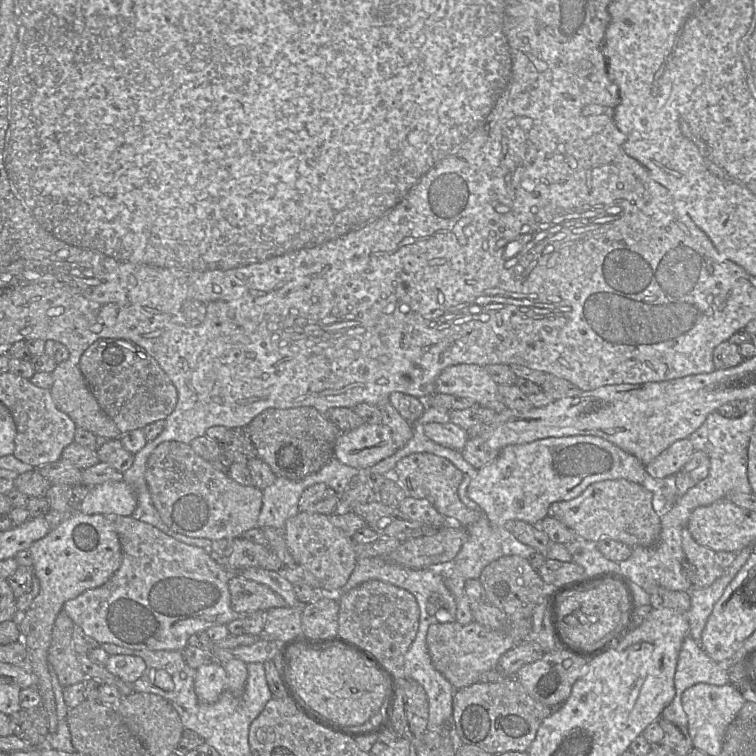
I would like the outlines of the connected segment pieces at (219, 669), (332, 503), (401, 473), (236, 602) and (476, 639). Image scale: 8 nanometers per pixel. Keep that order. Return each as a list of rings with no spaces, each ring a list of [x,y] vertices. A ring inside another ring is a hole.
[[[222,663],[202,665],[196,669],[194,687],[200,702],[217,702],[226,686],[227,673]]]
[[[324,483],[305,489],[298,502],[299,511],[328,516],[340,511],[340,495]]]
[[[425,452],[412,453],[396,463],[392,476],[406,496],[427,499],[449,522],[467,527],[482,515],[482,510],[470,509],[460,500],[458,488],[463,480],[463,473],[444,457]]]
[[[232,575],[228,582],[231,607],[240,615],[285,607],[285,600],[267,585]]]
[[[532,618],[511,620],[507,629],[499,631],[487,628],[475,620],[467,625],[458,622],[432,624],[426,636],[433,666],[455,689],[478,683],[480,676],[497,667],[501,656],[523,641],[532,639]]]

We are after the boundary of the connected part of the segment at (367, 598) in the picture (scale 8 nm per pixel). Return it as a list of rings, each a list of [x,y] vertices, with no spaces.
[[[368,580],[368,581],[360,584],[359,586],[341,594],[338,597],[338,605],[339,605],[338,635],[347,640],[350,640],[350,641],[356,643],[357,645],[362,647],[365,651],[372,654],[390,672],[390,674],[393,676],[393,678],[395,679],[395,681],[398,685],[398,680],[406,677],[405,676],[405,663],[404,663],[405,655],[406,655],[407,651],[409,650],[410,646],[412,645],[412,643],[416,637],[418,627],[419,627],[420,609],[419,609],[419,606],[417,604],[415,597],[407,590],[397,587],[395,585],[392,585],[390,583],[383,582],[380,580]]]

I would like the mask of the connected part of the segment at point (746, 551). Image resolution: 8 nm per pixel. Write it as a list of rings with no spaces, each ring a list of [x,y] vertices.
[[[746,547],[737,553],[736,559],[723,574],[710,586],[702,589],[691,589],[691,606],[686,612],[689,623],[689,636],[700,643],[702,631],[706,625],[715,603],[722,596],[725,588],[733,580],[752,553],[752,548]]]

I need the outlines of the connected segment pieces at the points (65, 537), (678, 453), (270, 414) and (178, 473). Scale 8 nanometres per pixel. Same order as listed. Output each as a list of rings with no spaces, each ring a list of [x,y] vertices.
[[[74,513],[46,536],[32,543],[29,551],[33,559],[34,575],[40,583],[40,592],[34,597],[30,607],[18,616],[18,624],[21,639],[30,656],[31,671],[38,678],[37,688],[42,704],[49,714],[50,734],[53,734],[57,729],[58,717],[48,671],[48,650],[55,620],[66,601],[76,598],[86,590],[98,588],[110,579],[121,566],[122,550],[113,517]]]
[[[688,438],[677,440],[646,465],[646,471],[653,480],[663,480],[681,471],[694,452]]]
[[[303,406],[287,409],[269,408],[257,415],[245,427],[245,433],[256,449],[256,457],[265,462],[276,476],[298,481],[318,472],[335,458],[334,448],[341,432],[315,408]]]
[[[166,441],[157,446],[147,460],[145,480],[161,520],[174,532],[214,541],[241,537],[244,532],[257,526],[263,503],[262,490],[254,485],[244,486],[235,482],[195,453],[189,444]]]

